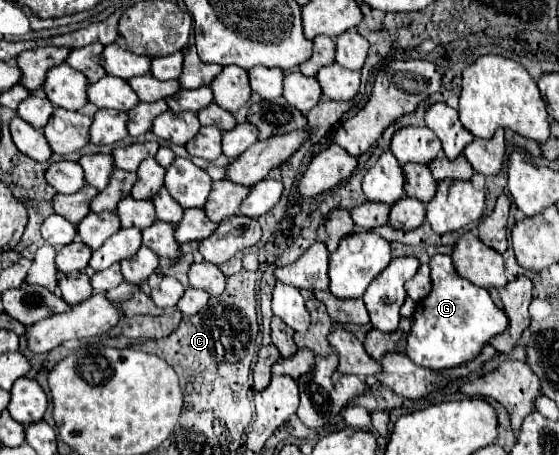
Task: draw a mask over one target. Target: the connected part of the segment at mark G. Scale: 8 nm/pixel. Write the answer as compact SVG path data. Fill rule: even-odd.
M434 255L430 259L430 275L432 291L426 299L416 303L416 311L412 315L414 323L406 343L406 355L416 365L434 371L466 365L480 355L492 337L506 331L508 317L492 303L486 289L480 289L456 273L450 255Z

